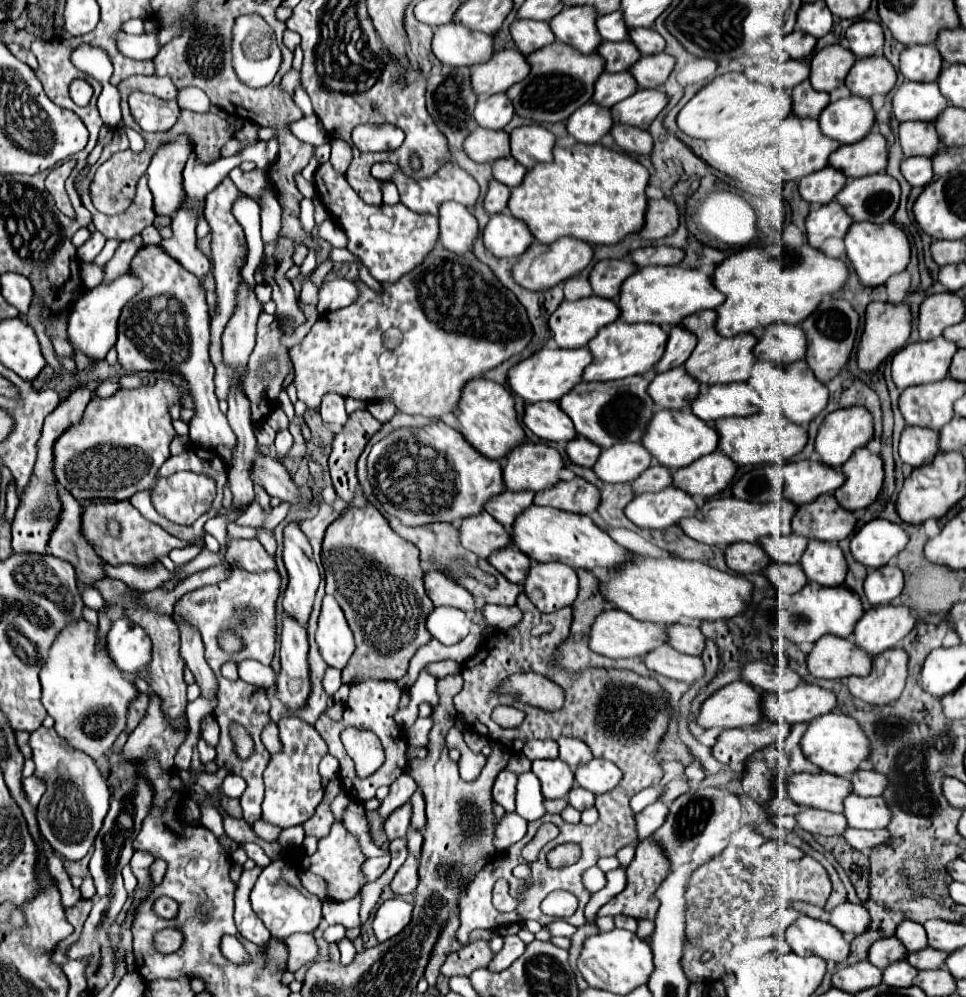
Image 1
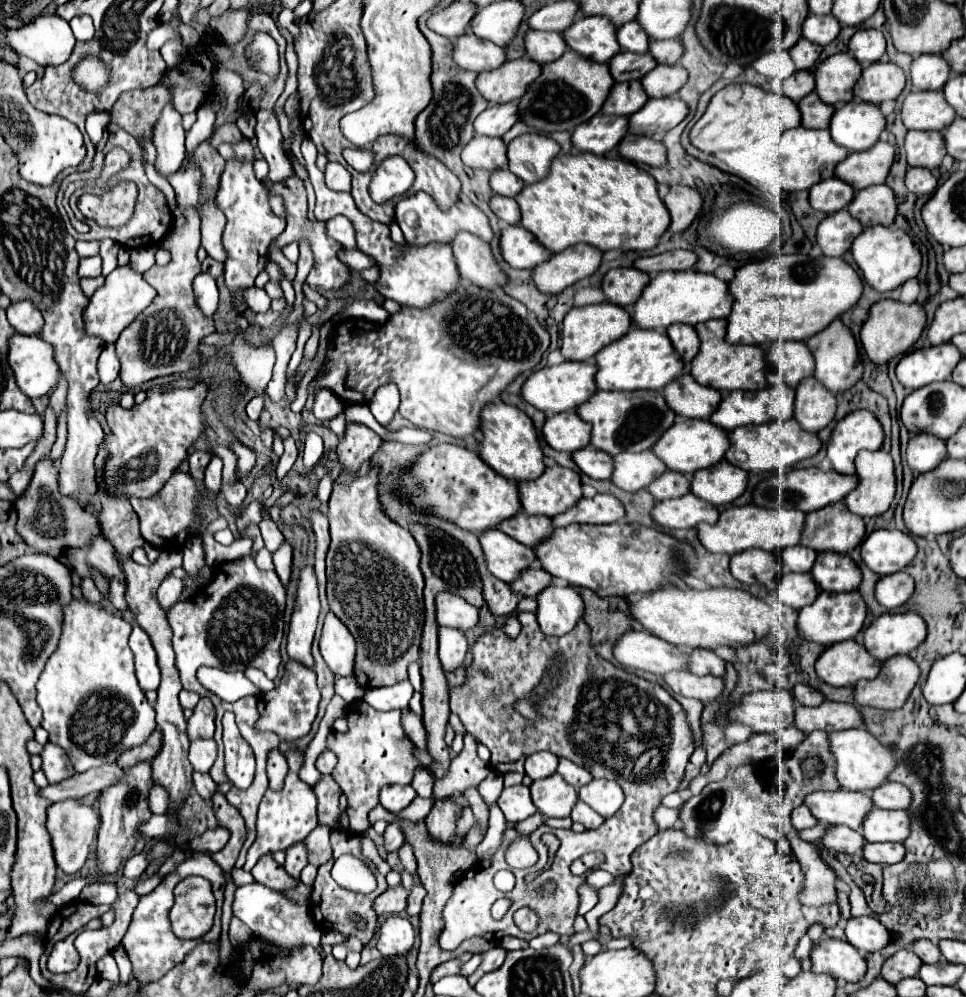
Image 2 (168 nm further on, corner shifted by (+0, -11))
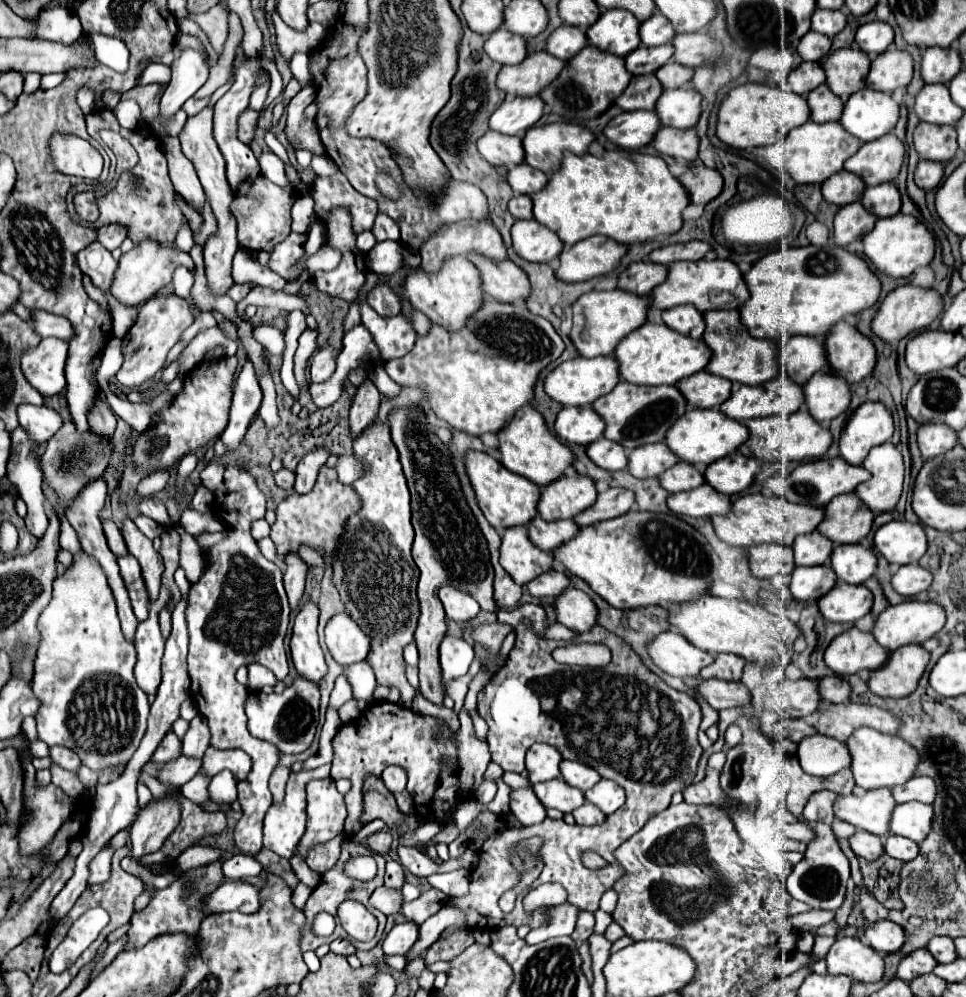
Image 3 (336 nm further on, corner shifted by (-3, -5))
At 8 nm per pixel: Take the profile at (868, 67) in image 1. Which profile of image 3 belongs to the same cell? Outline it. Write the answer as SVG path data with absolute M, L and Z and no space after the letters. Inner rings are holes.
M885 50L871 62L867 86L871 90L891 94L895 88L905 88L913 78L913 58L901 50Z

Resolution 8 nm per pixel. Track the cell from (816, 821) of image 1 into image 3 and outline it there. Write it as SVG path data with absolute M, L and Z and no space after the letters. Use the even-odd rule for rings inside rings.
M857 830L849 838L849 846L857 856L863 856L867 860L877 860L883 854L883 842L879 836L869 834L865 830Z

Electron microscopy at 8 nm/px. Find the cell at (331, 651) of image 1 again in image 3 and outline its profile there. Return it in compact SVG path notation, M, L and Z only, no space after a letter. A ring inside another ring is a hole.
M335 614L325 626L325 644L335 662L349 666L361 662L369 652L369 636L345 614Z

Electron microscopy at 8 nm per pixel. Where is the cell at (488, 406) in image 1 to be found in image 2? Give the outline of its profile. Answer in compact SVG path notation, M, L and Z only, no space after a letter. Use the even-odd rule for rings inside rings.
M504 402L488 404L482 412L482 436L484 440L480 442L480 448L478 448L480 458L504 478L516 480L516 482L536 480L546 470L544 454L540 448L534 422L516 406L508 406Z

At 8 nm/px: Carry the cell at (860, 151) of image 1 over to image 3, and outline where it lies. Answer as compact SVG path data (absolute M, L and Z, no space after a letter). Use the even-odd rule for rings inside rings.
M885 134L879 140L863 144L855 156L845 160L845 170L857 174L867 186L877 186L897 178L903 154L903 142L895 134Z

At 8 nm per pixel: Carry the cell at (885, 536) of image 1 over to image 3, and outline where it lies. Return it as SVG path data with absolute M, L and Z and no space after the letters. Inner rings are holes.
M893 520L875 532L875 550L885 556L889 564L911 564L927 552L927 536L921 524Z

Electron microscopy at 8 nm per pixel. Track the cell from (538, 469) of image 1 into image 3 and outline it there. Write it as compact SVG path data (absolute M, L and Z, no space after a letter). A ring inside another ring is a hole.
M567 472L555 482L541 488L537 512L545 520L573 518L581 510L589 508L597 498L595 484L589 476Z

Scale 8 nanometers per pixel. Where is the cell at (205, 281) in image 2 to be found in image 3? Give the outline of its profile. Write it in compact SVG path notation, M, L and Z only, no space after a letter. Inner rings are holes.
M209 310L209 312L203 312L195 322L193 322L193 326L189 328L189 330L185 330L185 334L181 336L181 340L191 340L201 328L211 328L211 326L217 326L217 320L215 320L215 316L213 316L213 312Z

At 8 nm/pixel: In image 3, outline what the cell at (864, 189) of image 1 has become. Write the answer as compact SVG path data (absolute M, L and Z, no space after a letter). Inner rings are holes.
M883 182L883 184L877 184L877 186L865 188L861 204L871 214L875 214L877 218L895 216L901 210L901 194L899 194L895 182Z

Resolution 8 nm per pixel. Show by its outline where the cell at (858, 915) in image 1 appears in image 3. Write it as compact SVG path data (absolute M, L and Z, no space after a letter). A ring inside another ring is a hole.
M877 920L865 926L865 930L861 932L861 940L871 948L875 948L877 952L891 954L903 946L905 932L899 924L891 920Z

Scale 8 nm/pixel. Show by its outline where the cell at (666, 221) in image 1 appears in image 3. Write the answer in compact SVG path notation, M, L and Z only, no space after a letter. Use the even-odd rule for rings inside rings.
M689 166L679 180L683 182L691 204L709 204L713 198L721 194L723 188L723 178L717 170L703 168L703 166Z

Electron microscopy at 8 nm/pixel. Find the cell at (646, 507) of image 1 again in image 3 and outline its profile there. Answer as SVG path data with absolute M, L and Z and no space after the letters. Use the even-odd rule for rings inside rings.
M701 484L699 488L693 488L689 492L681 494L669 494L667 506L671 512L679 516L693 516L693 518L705 518L705 516L725 516L731 508L731 502L723 498L717 490L713 490L709 484Z

